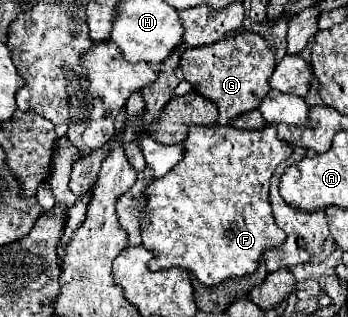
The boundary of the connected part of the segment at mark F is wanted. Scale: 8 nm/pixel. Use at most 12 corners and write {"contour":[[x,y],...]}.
{"contour":[[196,127],[148,185],[152,271],[252,275],[278,229],[276,127]]}

